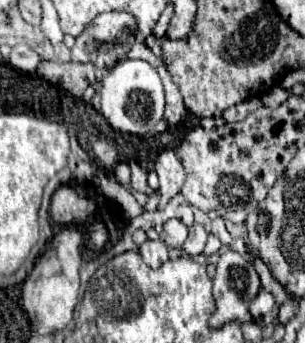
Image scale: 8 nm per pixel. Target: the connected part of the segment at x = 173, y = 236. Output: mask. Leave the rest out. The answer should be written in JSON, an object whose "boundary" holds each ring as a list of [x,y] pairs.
{"boundary":[[[172,218],[164,224],[164,230],[160,238],[170,246],[170,248],[182,248],[184,240],[188,236],[188,226],[184,226],[178,218]]]}

